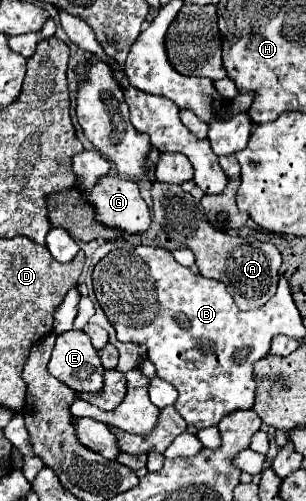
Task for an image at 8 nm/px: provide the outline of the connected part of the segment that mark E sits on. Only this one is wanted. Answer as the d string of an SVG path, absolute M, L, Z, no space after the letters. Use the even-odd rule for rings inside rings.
M82 330L62 332L56 338L52 358L48 362L48 372L62 384L78 392L100 392L102 372L98 352L90 338Z

